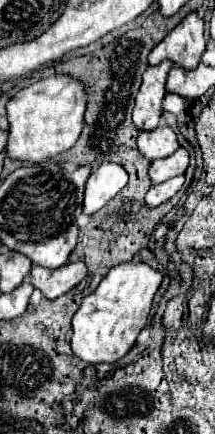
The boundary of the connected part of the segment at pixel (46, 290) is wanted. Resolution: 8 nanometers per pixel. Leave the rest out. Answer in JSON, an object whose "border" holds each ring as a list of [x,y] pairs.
{"border":[[[82,261],[66,263],[58,269],[46,269],[34,265],[30,271],[30,283],[44,293],[46,299],[56,299],[68,293],[86,277],[86,265]]]}

